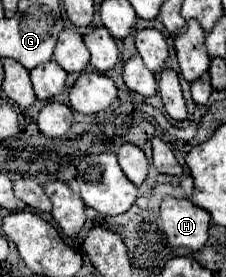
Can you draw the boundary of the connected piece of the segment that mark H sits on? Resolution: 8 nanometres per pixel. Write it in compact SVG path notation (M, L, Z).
M166 197L160 207L162 231L172 247L188 247L200 251L208 239L210 215L190 199Z

